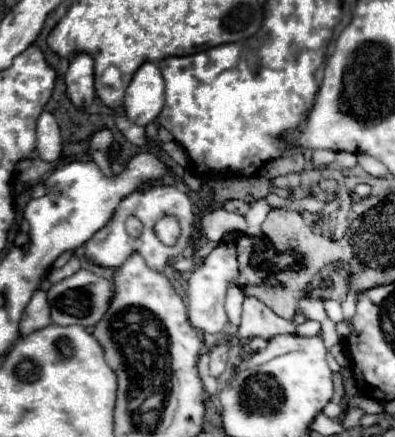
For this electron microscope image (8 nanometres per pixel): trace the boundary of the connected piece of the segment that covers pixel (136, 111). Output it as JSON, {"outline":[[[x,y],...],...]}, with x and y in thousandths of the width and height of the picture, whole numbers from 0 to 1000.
{"outline":[[[367,142],[337,174],[332,192],[316,206],[311,243],[332,279],[372,288],[392,279],[418,238],[418,183],[387,142]]]}

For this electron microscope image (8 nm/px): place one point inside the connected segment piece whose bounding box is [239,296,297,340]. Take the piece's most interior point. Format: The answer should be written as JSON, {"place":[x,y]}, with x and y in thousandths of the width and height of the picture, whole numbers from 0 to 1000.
{"place":[661,735]}

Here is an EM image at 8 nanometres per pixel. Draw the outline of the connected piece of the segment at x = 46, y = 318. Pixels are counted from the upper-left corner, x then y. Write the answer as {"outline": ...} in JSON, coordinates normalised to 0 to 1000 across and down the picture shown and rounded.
{"outline":[[[94,664],[53,728],[53,746],[48,746],[53,769],[78,764],[84,755],[104,755],[124,741],[129,741],[129,700],[119,691],[119,673],[114,664]]]}

